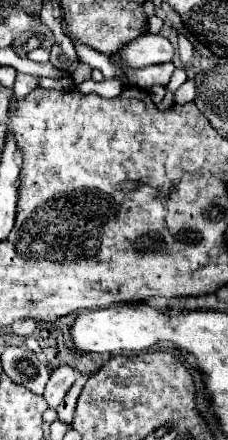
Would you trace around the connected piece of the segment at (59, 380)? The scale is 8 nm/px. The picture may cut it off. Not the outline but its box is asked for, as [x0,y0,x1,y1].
[44,365,76,409]

